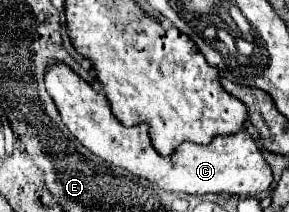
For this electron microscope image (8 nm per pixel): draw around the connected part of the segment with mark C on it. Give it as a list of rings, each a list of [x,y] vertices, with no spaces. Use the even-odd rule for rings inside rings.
[[[53,62],[45,70],[45,86],[49,96],[53,98],[65,126],[69,132],[95,156],[121,166],[135,176],[143,176],[149,182],[155,182],[163,190],[169,192],[185,192],[185,194],[243,194],[257,196],[267,192],[273,176],[271,168],[265,162],[257,142],[245,130],[231,136],[217,136],[211,144],[199,146],[191,142],[183,142],[173,156],[163,158],[153,148],[148,126],[123,126],[115,114],[111,112],[109,100],[105,94],[93,90],[89,82],[85,82],[79,74],[75,74],[67,64]]]

